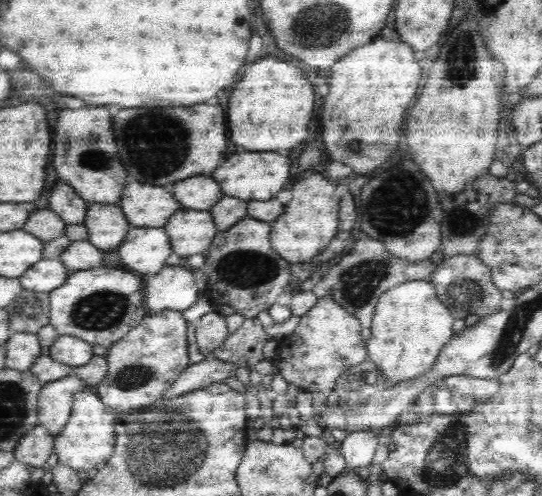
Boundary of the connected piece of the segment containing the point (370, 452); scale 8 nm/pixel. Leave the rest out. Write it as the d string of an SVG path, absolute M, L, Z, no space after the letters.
M357 431L349 434L341 443L339 450L346 461L345 471L365 476L373 463L375 451L380 440L378 433Z

